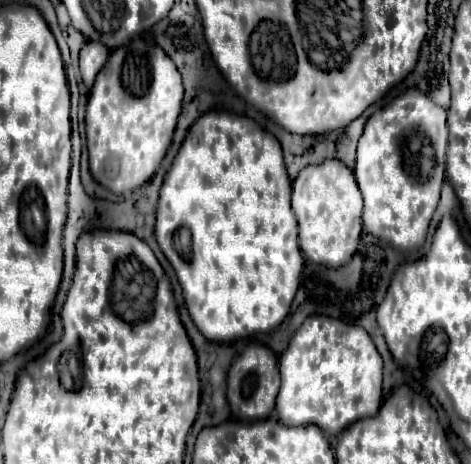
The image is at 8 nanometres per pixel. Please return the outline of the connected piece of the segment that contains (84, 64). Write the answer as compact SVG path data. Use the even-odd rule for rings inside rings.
M86 42L80 50L80 74L82 74L82 82L86 84L86 88L90 88L94 84L96 74L100 72L102 64L108 60L110 50L104 44L98 42Z

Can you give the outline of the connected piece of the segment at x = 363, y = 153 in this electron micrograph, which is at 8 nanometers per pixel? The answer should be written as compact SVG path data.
M418 86L408 88L404 94L394 98L388 106L376 110L366 120L364 132L358 140L358 158L354 166L354 176L364 198L362 220L366 232L382 238L384 242L400 250L412 250L424 244L432 214L440 200L440 188L446 170L446 146L448 146L446 110L434 104Z

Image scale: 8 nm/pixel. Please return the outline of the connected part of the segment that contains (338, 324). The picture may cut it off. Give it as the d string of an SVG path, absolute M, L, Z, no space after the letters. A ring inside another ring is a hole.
M308 316L280 356L282 386L276 398L278 420L286 426L316 424L336 436L354 420L374 416L382 404L382 356L370 334L330 316Z

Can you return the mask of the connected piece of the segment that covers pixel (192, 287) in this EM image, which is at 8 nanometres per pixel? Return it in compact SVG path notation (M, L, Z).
M210 110L210 112L202 114L188 130L188 134L168 170L164 182L162 182L162 188L160 188L158 210L156 210L156 214L160 214L160 244L158 246L162 248L164 256L170 260L170 264L176 270L176 276L184 290L184 300L186 300L186 306L188 306L188 312L190 312L194 324L208 340L232 342L232 340L252 336L256 332L270 332L286 318L290 304L294 300L294 294L298 290L300 270L304 266L304 258L298 248L298 222L290 208L290 192L292 192L292 182L290 182L286 166L284 166L280 142L272 134L262 130L254 120L250 120L246 116L238 116L238 114L230 116L226 112Z

